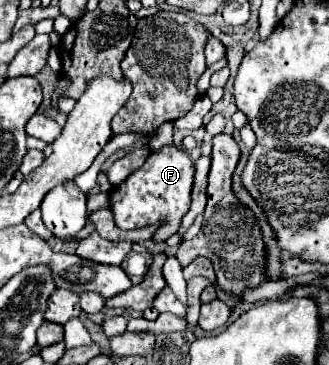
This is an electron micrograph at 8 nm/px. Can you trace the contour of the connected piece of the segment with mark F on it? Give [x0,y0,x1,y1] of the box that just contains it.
[109,145,195,243]

